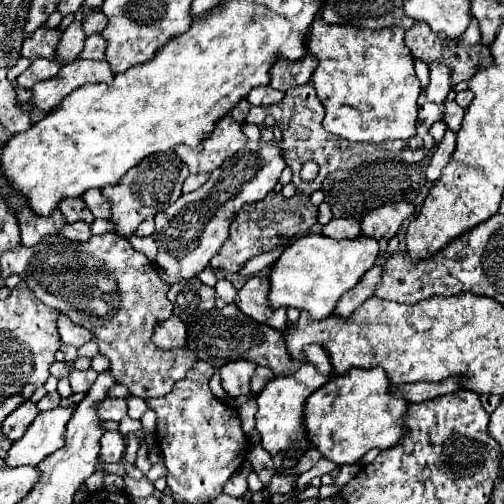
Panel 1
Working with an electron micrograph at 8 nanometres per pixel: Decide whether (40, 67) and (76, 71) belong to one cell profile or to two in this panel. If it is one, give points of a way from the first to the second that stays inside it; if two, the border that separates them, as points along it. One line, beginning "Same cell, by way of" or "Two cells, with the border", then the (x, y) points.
Two cells, with the border (30, 89), (35, 84), (38, 84), (43, 80), (48, 80), (53, 76), (56, 76), (59, 73), (59, 70), (61, 69), (63, 62)

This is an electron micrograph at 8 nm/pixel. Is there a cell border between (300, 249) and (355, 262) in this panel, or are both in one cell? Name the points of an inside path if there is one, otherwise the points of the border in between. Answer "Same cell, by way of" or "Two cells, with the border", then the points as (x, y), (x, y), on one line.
Same cell, by way of (328, 266)

